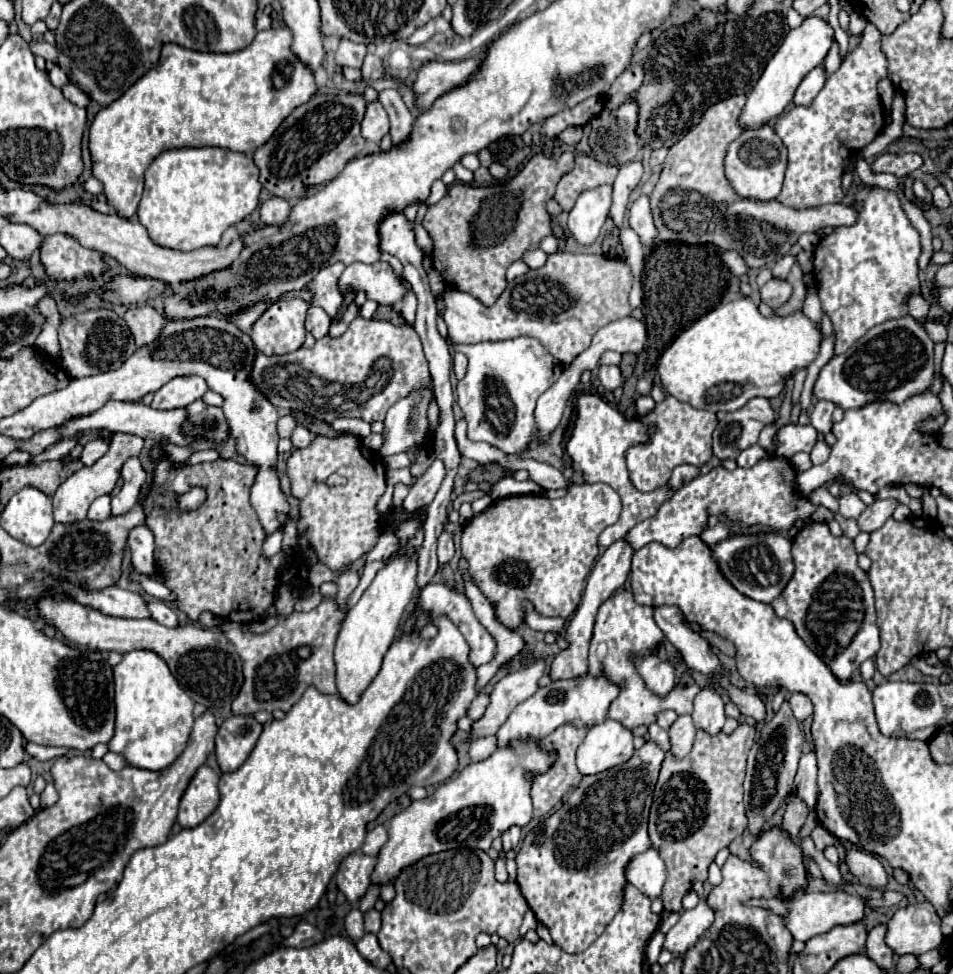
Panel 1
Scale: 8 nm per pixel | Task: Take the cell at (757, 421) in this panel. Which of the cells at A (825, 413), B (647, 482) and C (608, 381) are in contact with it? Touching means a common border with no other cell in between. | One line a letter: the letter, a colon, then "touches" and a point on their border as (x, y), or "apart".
A: apart
B: touches (711, 438)
C: apart

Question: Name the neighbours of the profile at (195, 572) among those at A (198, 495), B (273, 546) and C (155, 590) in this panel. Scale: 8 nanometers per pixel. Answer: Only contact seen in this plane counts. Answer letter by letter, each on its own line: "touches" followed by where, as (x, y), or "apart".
A: touches (186, 491)
B: touches (262, 555)
C: touches (171, 590)

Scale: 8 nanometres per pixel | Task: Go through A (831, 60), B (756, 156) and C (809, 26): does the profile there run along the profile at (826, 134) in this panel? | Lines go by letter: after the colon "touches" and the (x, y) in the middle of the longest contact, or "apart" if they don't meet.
A: touches (835, 69)
B: touches (787, 157)
C: touches (780, 115)

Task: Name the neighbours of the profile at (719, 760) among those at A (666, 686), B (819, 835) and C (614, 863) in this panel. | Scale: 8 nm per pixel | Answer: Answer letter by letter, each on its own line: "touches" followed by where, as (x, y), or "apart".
A: apart
B: apart
C: touches (654, 785)

